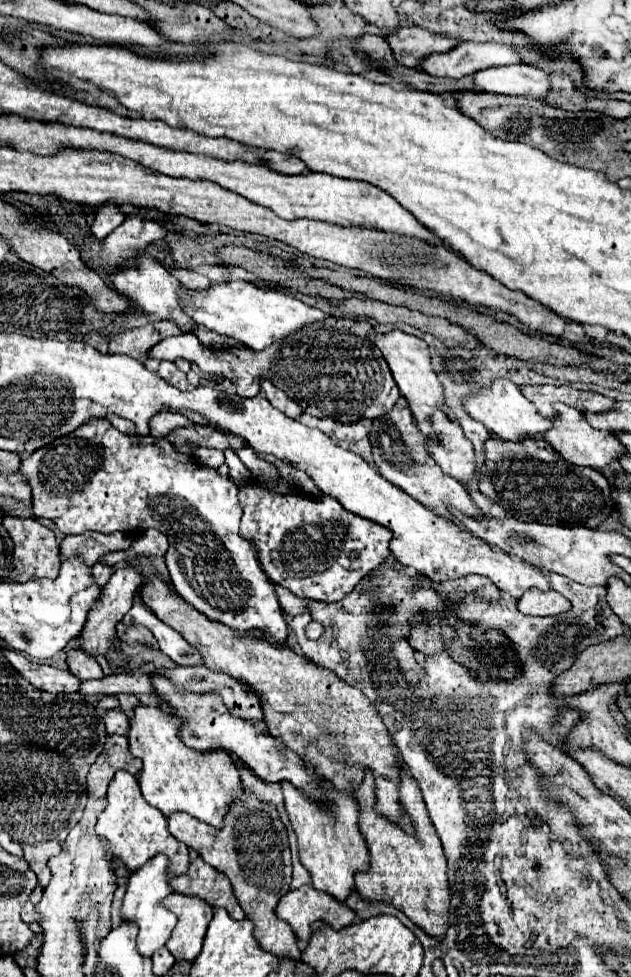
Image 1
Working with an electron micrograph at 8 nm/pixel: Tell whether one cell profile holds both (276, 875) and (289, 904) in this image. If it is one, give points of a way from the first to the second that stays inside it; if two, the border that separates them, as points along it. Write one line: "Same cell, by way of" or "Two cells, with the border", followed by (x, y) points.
Two cells, with the border (290, 890), (280, 899), (280, 902), (276, 905), (275, 912), (280, 919), (283, 919), (292, 927), (297, 940), (301, 943)

